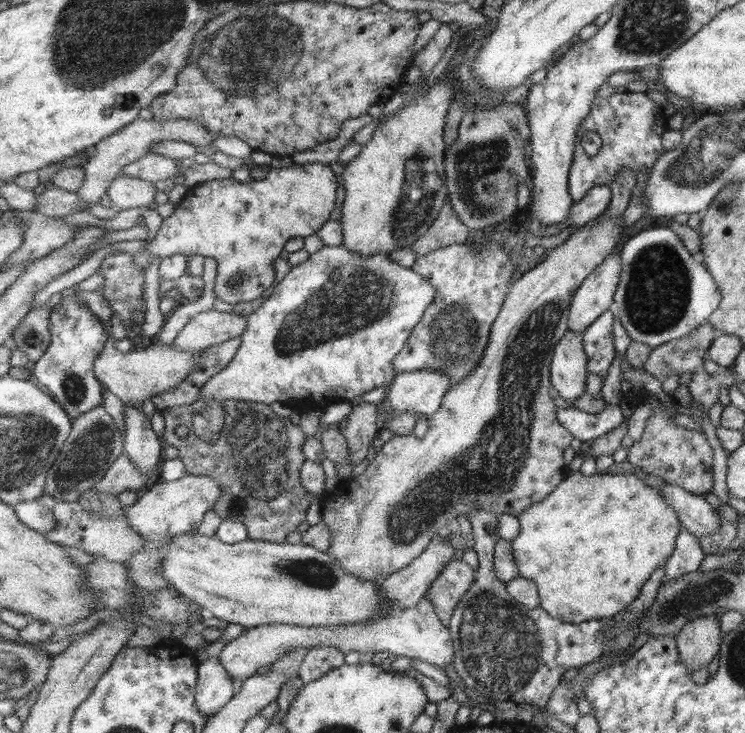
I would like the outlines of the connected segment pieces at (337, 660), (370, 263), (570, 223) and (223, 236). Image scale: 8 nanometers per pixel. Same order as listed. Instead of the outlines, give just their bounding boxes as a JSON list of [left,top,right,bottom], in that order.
[[301,646,346,685],[199,244,438,411],[562,186,611,228],[136,162,342,305]]

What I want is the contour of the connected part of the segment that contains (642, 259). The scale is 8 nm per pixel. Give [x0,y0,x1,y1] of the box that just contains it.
[613,227,720,348]

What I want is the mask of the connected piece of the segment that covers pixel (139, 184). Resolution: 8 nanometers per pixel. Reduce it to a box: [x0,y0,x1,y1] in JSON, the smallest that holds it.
[109,174,156,210]

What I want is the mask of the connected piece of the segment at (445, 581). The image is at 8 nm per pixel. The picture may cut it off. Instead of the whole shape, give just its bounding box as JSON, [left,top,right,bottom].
[430,559,473,627]

